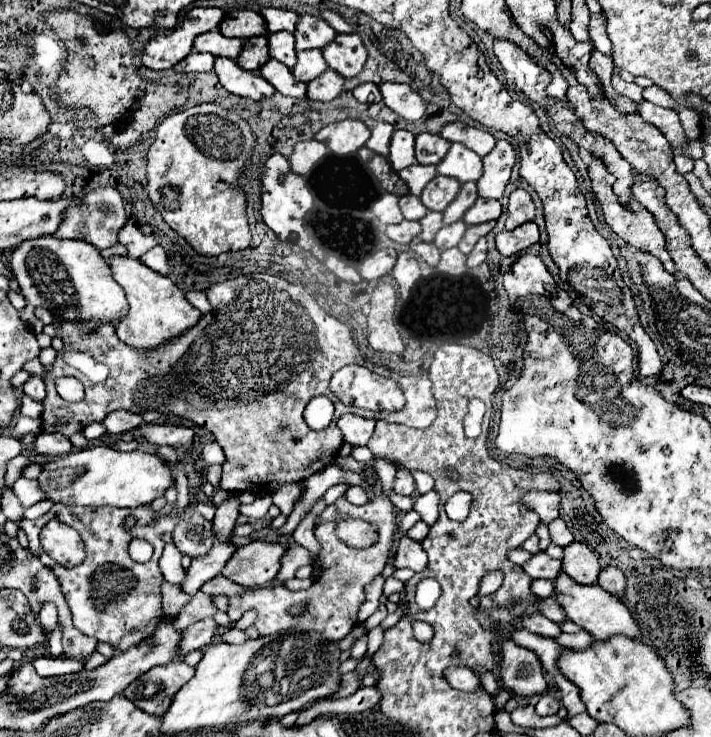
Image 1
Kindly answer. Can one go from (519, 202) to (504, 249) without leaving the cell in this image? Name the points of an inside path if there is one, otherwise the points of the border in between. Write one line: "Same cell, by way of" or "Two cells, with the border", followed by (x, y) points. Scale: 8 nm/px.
Two cells, with the border (506, 229), (509, 231), (514, 230), (514, 228), (519, 228), (520, 226), (522, 226), (522, 224), (534, 221)

